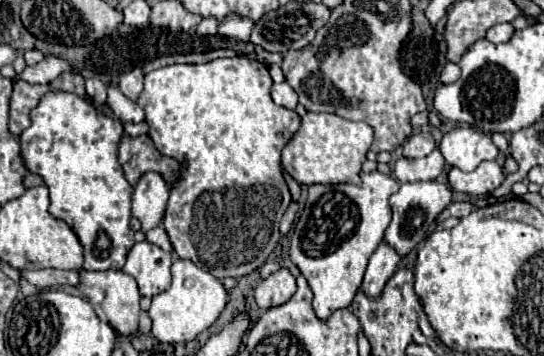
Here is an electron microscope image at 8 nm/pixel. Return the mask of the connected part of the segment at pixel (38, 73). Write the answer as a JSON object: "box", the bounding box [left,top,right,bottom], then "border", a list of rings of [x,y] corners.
{"box":[18,55,74,83],"border":[[[46,55],[44,61],[40,61],[38,65],[26,67],[18,75],[18,79],[24,79],[28,83],[50,83],[50,81],[54,81],[62,73],[74,73],[74,67],[68,61],[60,59],[60,57]]]}

